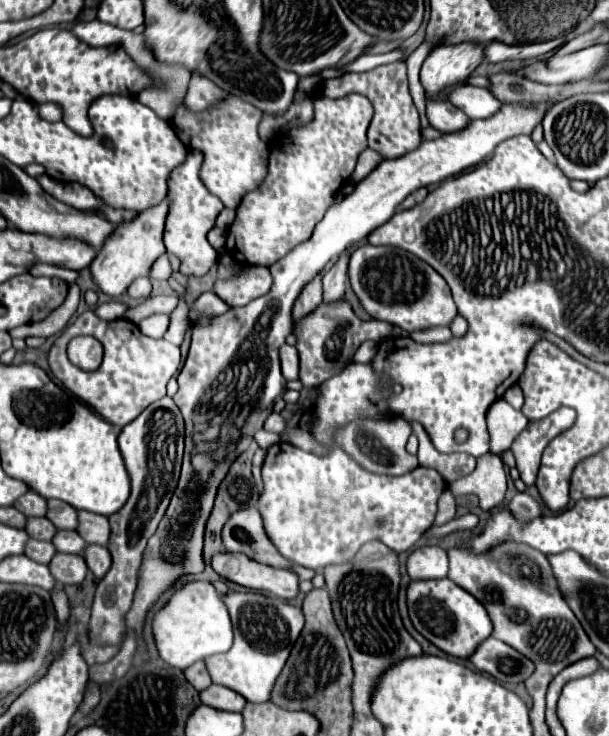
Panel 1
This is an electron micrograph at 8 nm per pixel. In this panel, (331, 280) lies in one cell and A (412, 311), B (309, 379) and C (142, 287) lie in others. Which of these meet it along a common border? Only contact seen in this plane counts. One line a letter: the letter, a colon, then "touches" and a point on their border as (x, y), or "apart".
A: touches (348, 264)
B: touches (334, 300)
C: apart

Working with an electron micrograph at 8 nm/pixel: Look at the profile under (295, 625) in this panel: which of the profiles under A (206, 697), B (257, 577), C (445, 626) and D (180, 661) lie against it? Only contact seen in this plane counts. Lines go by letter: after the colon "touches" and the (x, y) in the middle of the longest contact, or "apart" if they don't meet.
A: touches (231, 690)
B: touches (270, 595)
C: apart
D: touches (231, 626)

